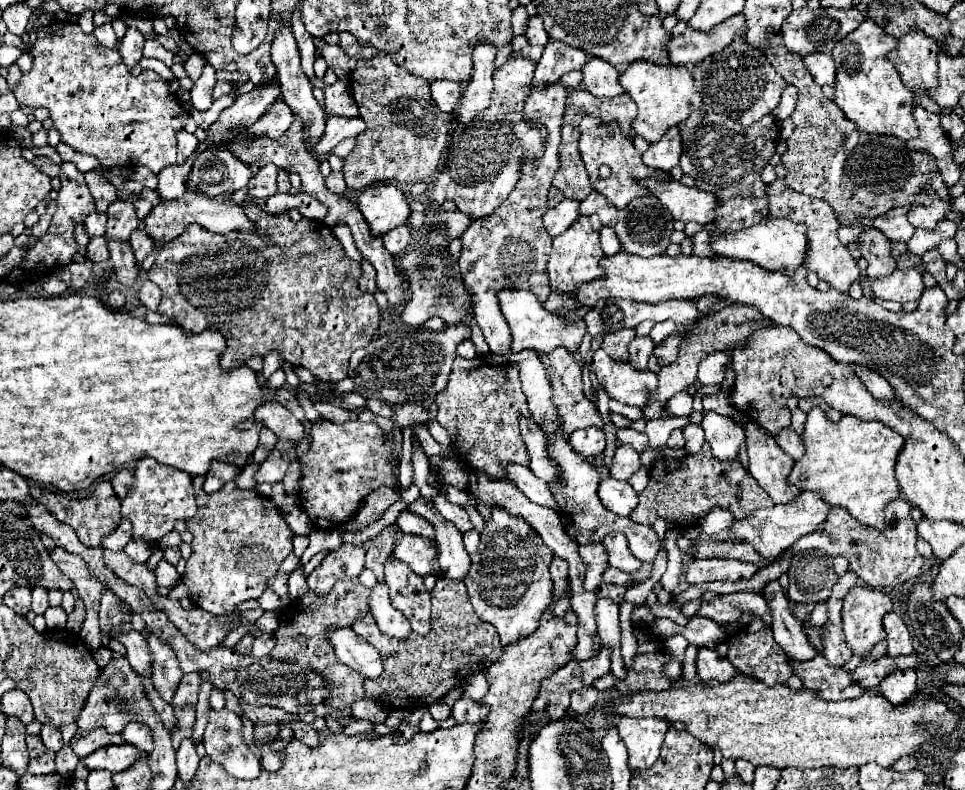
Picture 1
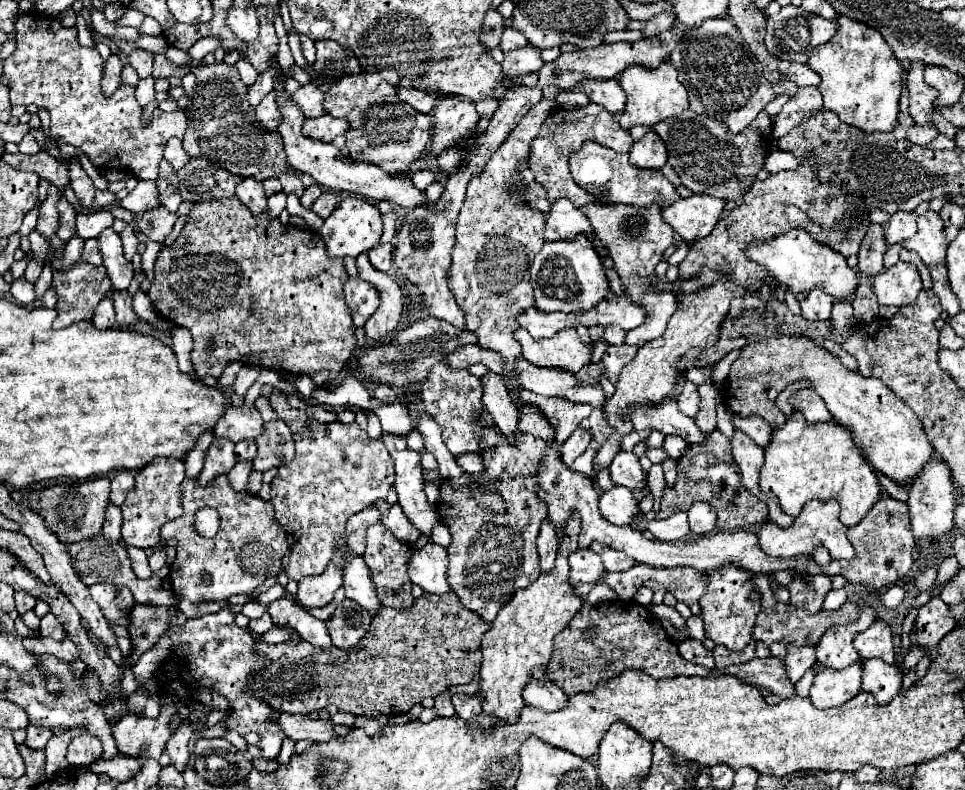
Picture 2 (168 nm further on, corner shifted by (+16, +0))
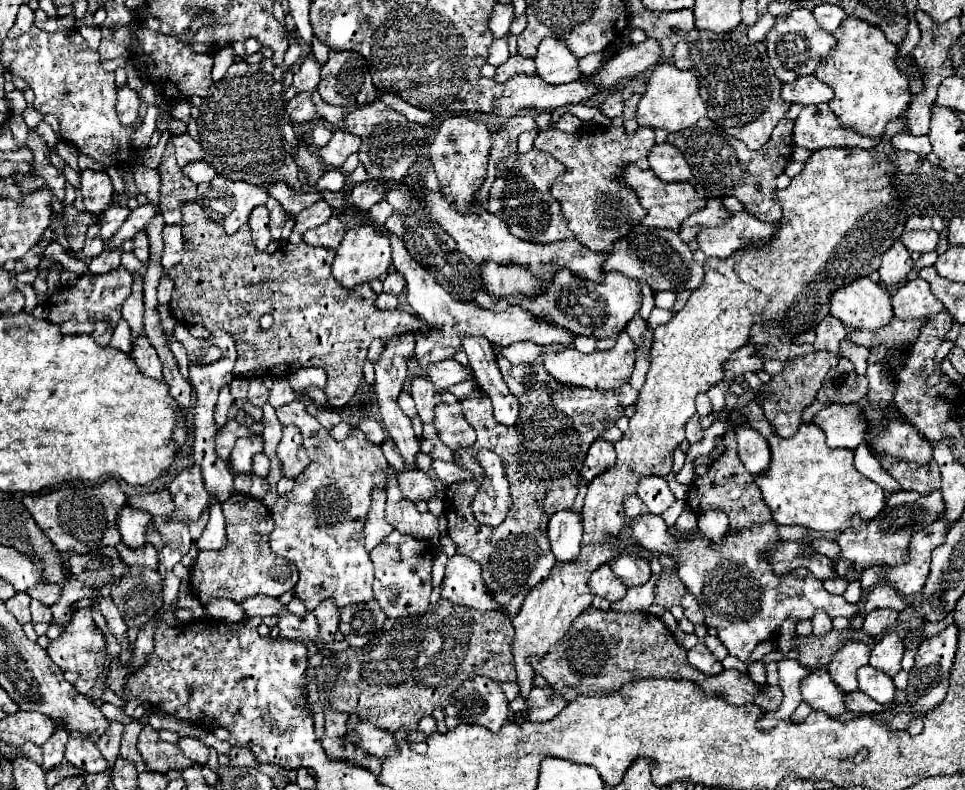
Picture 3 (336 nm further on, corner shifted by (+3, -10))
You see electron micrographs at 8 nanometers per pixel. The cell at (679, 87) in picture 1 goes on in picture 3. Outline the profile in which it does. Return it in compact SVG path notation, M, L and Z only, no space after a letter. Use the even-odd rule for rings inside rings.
M669 62L657 64L649 76L645 94L639 100L637 124L653 130L661 128L665 132L679 132L693 126L703 116L705 116L705 102L699 96L697 78L689 70L679 70Z

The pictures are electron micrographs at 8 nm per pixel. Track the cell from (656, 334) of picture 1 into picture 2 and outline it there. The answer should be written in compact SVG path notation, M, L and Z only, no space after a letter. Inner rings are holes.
M606 204L606 206L584 206L582 210L590 224L596 230L596 236L604 242L608 248L618 276L622 284L626 286L626 296L632 298L632 302L644 312L648 312L644 324L640 324L634 330L628 330L624 336L624 342L630 346L642 346L654 338L658 338L664 332L664 326L668 318L676 312L676 296L672 292L664 292L656 286L652 280L652 272L656 264L662 260L664 250L674 242L674 228L662 218L662 210L658 206L638 208L638 206L618 206L618 204Z

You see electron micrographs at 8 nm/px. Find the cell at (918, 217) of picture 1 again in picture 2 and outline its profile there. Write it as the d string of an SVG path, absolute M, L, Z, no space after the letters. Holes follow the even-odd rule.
M928 210L924 216L918 216L918 232L902 242L904 248L914 250L926 266L940 266L946 264L946 236L944 236L944 222L942 218Z

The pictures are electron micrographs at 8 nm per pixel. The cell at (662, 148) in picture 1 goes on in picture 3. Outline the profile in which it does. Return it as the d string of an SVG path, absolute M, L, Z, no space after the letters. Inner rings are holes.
M655 144L649 152L649 166L663 182L683 182L691 178L691 168L683 154L671 144Z

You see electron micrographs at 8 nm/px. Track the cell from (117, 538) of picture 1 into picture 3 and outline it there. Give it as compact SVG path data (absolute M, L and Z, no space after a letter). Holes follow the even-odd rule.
M123 506L119 512L117 528L121 534L121 542L129 548L139 548L145 544L145 526L151 520L147 512L133 510L131 506Z

